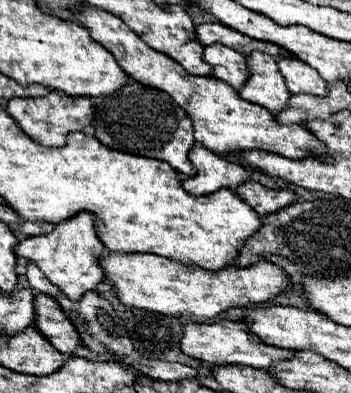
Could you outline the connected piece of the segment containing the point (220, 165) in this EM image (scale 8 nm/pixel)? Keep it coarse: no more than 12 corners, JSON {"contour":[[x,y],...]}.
{"contour":[[203,145],[189,151],[197,175],[183,177],[187,193],[235,189],[249,171]]}

